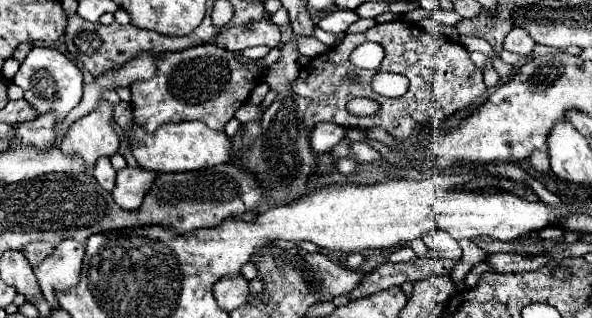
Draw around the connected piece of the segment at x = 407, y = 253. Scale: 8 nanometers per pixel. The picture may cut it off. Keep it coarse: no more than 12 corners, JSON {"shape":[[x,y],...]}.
{"shape":[[409,245],[393,251],[391,263],[415,263],[417,255]]}

